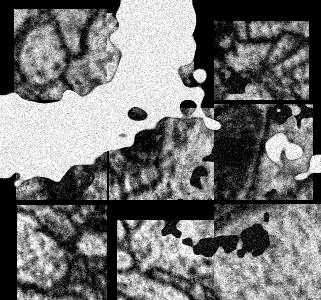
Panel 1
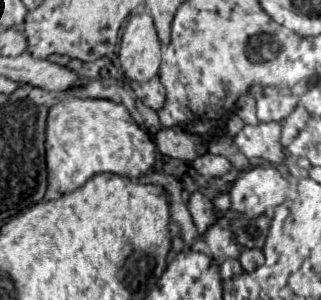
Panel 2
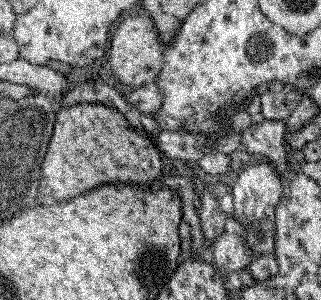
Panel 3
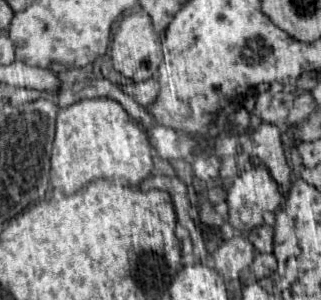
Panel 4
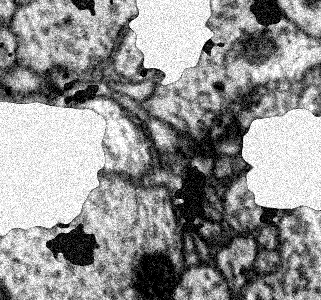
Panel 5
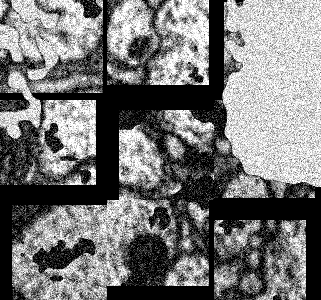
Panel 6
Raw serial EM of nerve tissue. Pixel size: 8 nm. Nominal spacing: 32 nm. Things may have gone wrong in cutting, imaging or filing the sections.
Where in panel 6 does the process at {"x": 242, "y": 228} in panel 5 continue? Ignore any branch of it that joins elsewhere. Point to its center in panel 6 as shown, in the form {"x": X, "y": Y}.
{"x": 248, "y": 193}

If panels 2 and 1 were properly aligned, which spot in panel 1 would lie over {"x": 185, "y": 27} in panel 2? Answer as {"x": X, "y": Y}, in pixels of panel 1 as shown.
{"x": 99, "y": 35}

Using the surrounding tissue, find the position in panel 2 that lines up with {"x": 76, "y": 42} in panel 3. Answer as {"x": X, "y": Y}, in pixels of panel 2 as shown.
{"x": 86, "y": 39}

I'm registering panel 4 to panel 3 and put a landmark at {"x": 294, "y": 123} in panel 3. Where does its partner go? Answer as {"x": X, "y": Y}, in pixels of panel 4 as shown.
{"x": 290, "y": 123}

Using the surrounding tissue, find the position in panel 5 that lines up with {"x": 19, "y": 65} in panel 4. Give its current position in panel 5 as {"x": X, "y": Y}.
{"x": 20, "y": 67}

